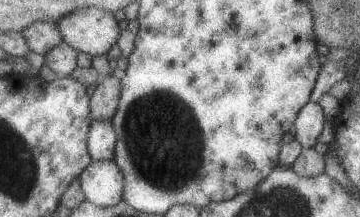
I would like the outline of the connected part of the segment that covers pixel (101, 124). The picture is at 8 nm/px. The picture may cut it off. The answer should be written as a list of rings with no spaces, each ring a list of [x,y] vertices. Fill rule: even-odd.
[[[112,120],[94,121],[89,134],[89,150],[94,161],[114,161],[117,133]]]

